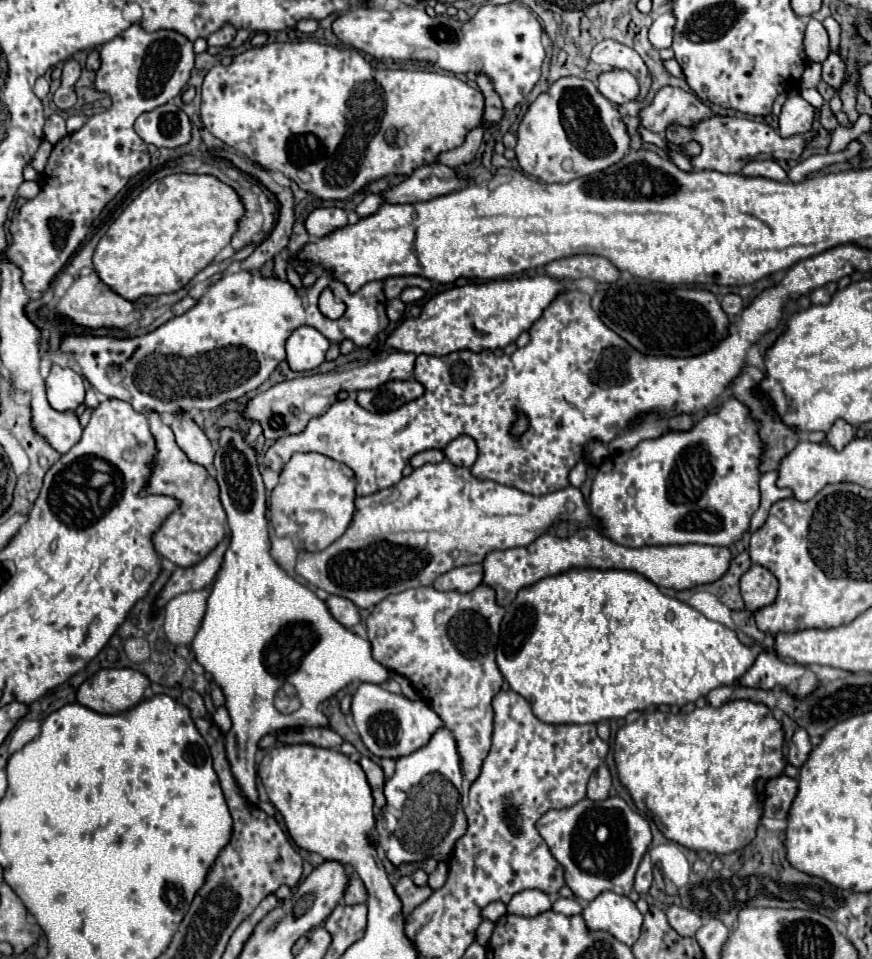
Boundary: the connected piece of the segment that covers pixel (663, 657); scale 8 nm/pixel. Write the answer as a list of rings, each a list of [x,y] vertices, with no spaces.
[[[570,569],[518,591],[502,619],[496,663],[510,689],[532,705],[540,721],[578,725],[622,719],[630,711],[654,705],[696,703],[712,689],[736,683],[752,667],[760,649],[756,643],[744,643],[734,629],[664,595],[636,571]]]

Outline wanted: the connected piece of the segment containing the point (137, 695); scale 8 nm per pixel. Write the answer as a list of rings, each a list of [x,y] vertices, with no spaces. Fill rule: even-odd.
[[[108,667],[86,679],[78,689],[78,703],[98,713],[122,713],[144,699],[148,677],[134,669]]]

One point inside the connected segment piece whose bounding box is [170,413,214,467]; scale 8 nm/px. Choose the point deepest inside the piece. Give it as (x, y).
(189, 436)

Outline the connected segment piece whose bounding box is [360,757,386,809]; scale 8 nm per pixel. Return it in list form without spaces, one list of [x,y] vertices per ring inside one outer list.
[[[362,757],[360,759],[360,767],[368,777],[368,783],[370,783],[370,789],[372,789],[372,797],[374,797],[374,807],[382,809],[386,805],[386,799],[384,799],[384,781],[386,781],[386,777],[384,777],[380,765],[374,763],[368,757]]]

